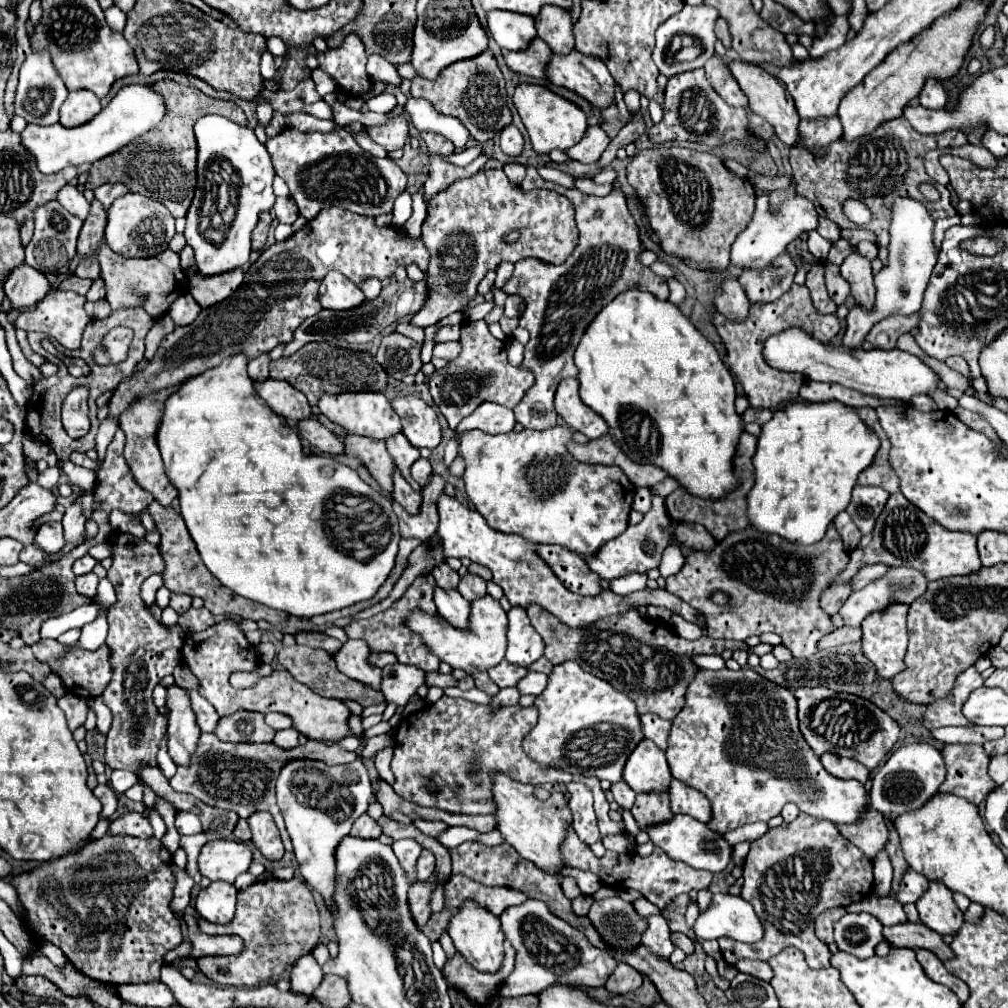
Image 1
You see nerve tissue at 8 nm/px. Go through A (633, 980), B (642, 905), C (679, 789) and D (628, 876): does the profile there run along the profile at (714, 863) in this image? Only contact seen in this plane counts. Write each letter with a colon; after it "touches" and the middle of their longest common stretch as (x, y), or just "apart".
A: apart
B: apart
C: touches (692, 816)
D: touches (681, 861)

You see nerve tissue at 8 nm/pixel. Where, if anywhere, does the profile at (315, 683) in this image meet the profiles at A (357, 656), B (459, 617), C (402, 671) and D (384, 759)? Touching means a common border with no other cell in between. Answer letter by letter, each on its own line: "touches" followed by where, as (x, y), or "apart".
A: touches (353, 678)
B: apart
C: touches (383, 696)
D: apart

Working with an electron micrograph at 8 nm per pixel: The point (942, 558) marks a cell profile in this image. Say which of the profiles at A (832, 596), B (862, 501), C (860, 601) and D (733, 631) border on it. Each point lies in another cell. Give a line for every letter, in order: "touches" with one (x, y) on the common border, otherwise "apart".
A: touches (843, 581)
B: touches (880, 512)
C: touches (913, 568)
D: touches (844, 568)

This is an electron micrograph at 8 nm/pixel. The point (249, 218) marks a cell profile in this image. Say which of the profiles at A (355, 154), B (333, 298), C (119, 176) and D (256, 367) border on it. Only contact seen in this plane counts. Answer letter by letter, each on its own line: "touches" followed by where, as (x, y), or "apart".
A: touches (270, 159)
B: apart
C: touches (197, 148)
D: apart

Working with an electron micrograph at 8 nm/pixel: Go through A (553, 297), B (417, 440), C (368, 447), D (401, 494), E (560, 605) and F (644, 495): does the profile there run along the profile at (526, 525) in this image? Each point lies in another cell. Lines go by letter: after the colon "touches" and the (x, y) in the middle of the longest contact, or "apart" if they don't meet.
A: touches (540, 430)
B: apart
C: apart
D: apart
E: touches (500, 530)
F: touches (633, 498)

